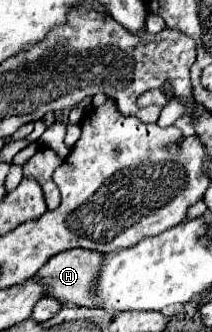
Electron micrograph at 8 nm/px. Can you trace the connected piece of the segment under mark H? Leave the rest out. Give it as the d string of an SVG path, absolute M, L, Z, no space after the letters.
M72 248L52 256L30 280L40 282L46 288L46 296L56 298L62 304L76 304L76 306L90 308L90 304L94 304L94 298L90 298L90 282L94 282L94 274L98 274L98 266L102 266L102 258L104 254Z

